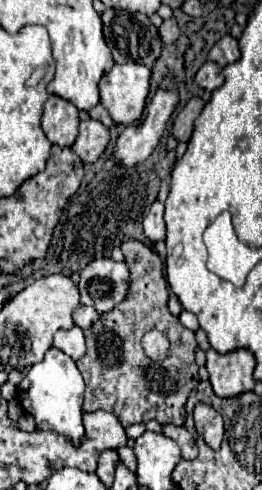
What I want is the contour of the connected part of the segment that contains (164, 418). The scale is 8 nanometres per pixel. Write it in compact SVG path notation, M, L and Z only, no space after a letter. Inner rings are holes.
M139 240L123 242L121 250L125 254L125 262L129 264L129 294L119 306L101 314L101 320L85 330L87 352L95 354L85 354L77 360L77 368L87 384L83 410L93 412L101 408L115 412L125 428L137 422L147 424L149 420L181 426L185 424L185 402L191 390L199 384L195 334L169 312L169 285L159 254ZM153 328L171 328L171 354L159 364L147 358L141 348L143 334Z

